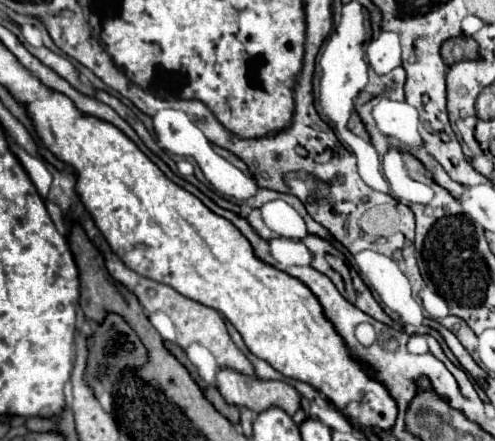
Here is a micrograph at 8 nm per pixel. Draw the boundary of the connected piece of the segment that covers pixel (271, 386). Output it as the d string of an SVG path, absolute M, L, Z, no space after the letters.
M223 369L217 375L217 387L229 405L247 407L255 413L269 407L281 407L293 417L301 407L301 395L297 389L283 381L257 381L255 377L243 377L241 373Z

